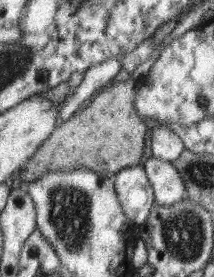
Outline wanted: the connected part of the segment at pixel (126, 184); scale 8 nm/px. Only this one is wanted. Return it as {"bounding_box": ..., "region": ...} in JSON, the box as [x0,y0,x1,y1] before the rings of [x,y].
{"bounding_box":[114,167,154,226],"region":[[[144,167],[123,168],[115,175],[114,181],[125,216],[129,216],[134,226],[142,225],[154,204],[154,191]]]}

